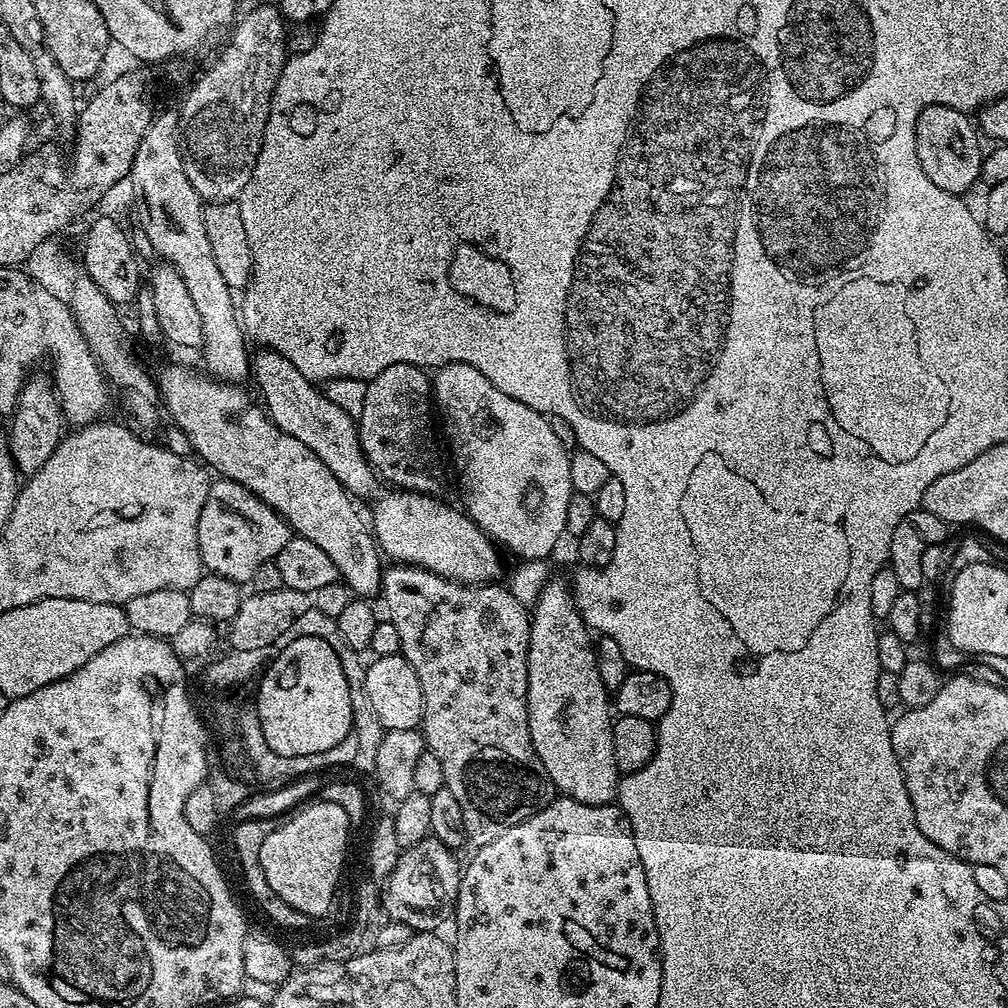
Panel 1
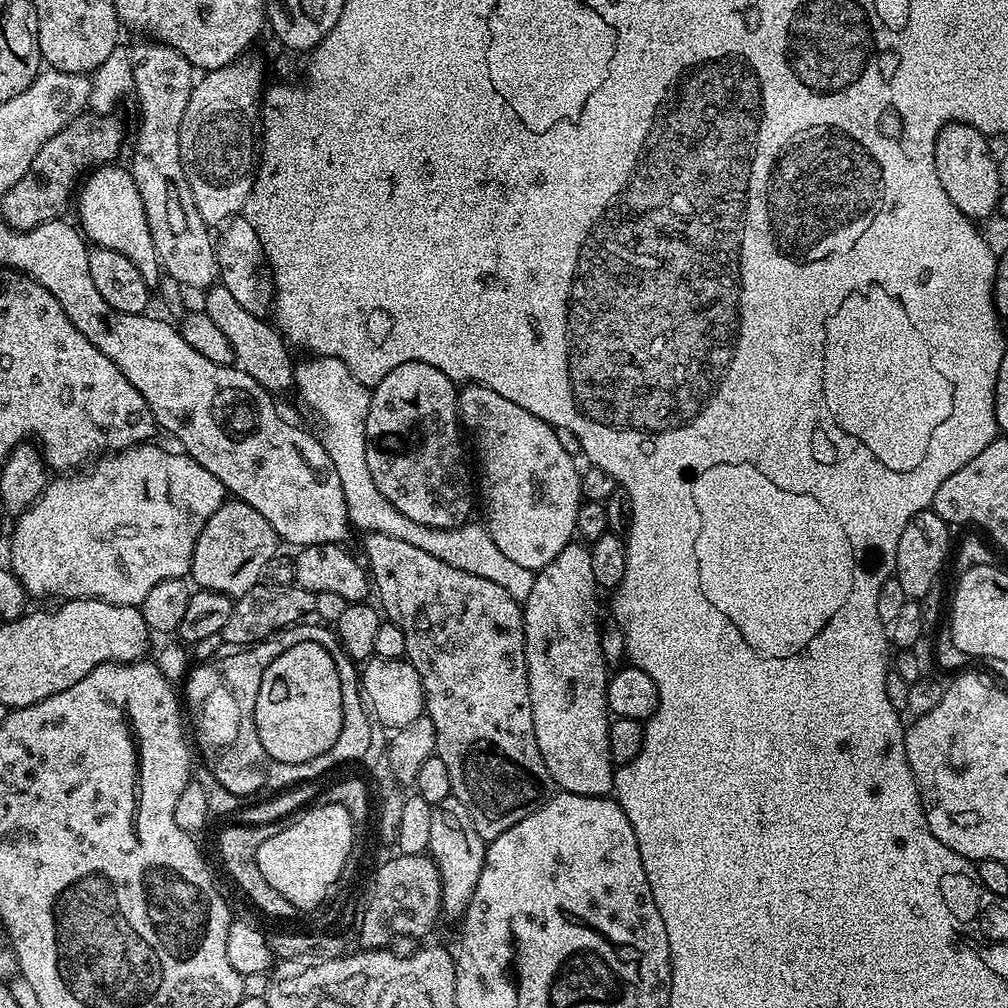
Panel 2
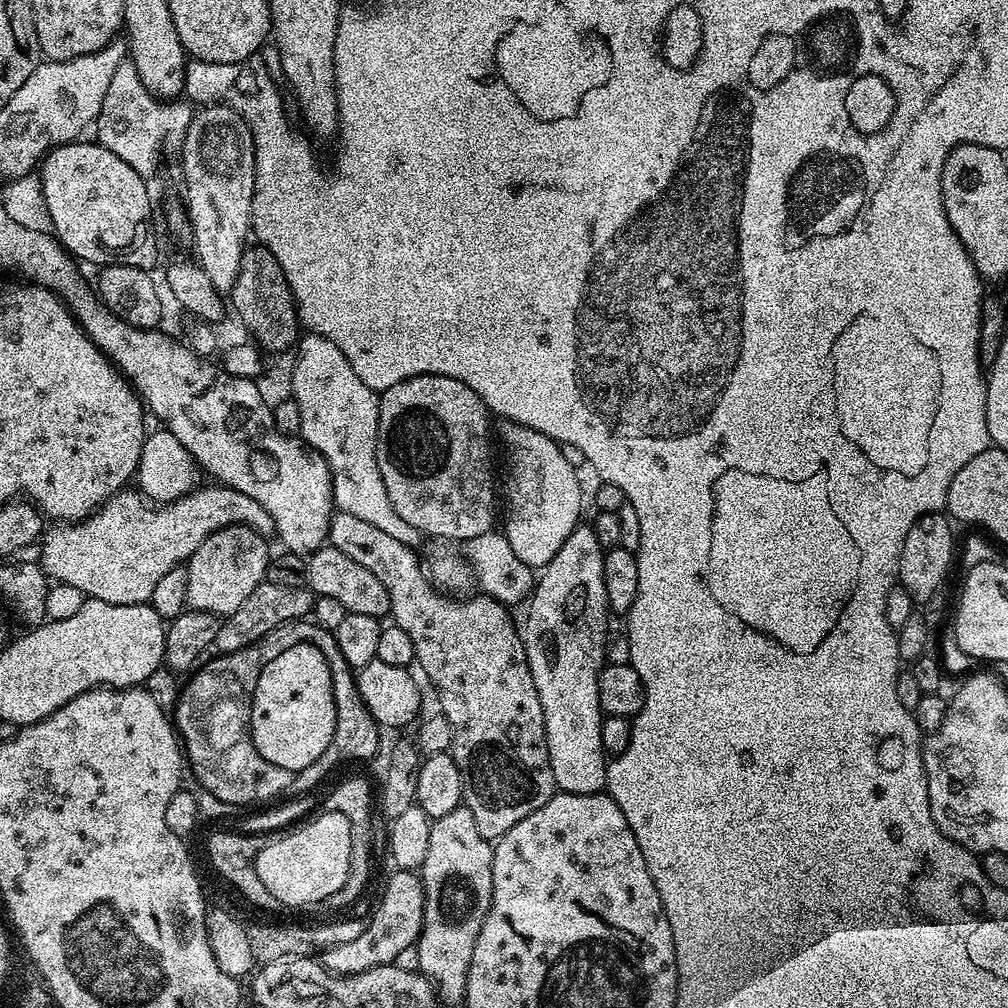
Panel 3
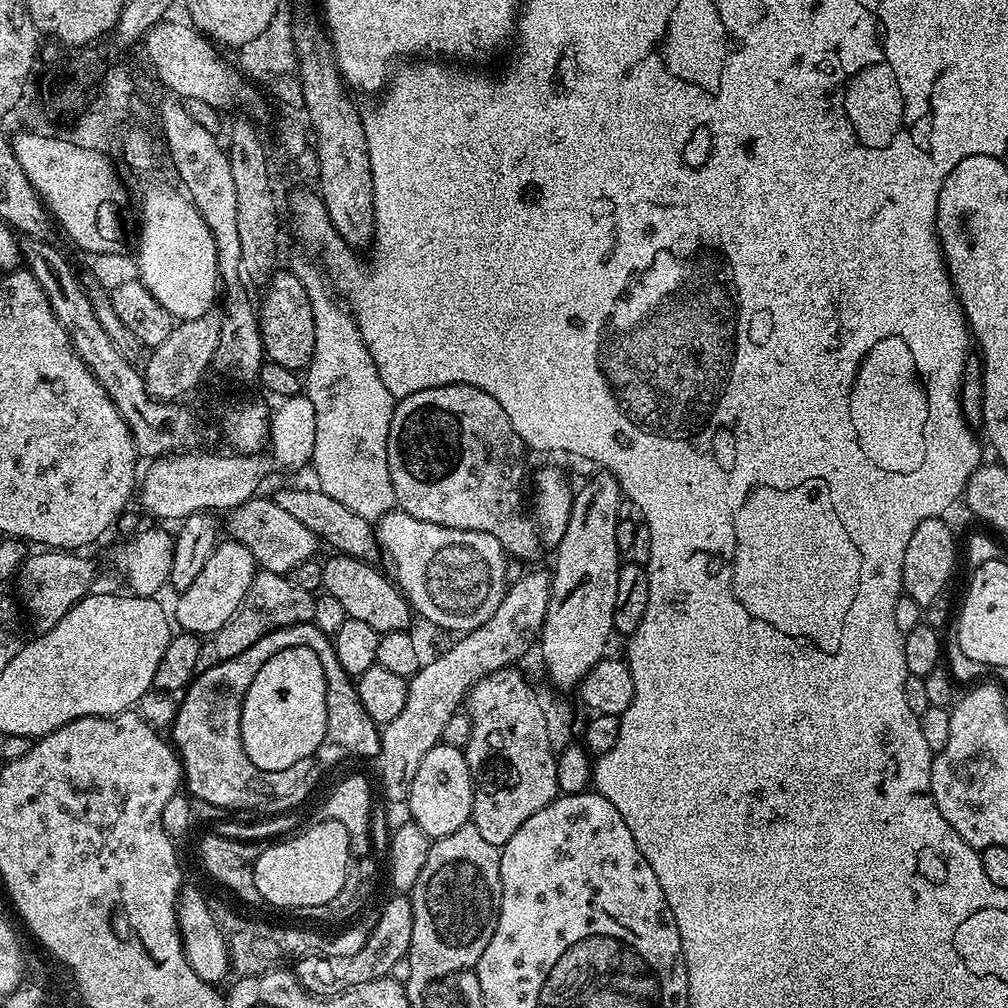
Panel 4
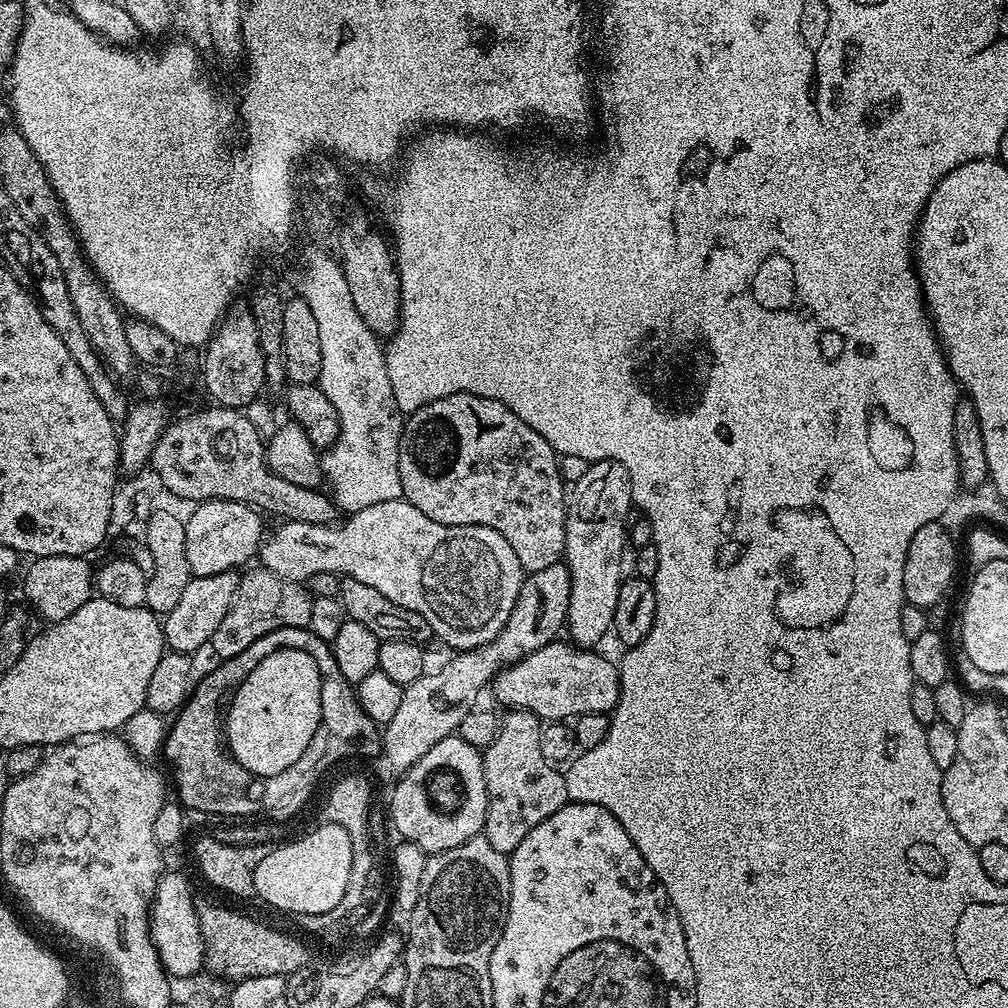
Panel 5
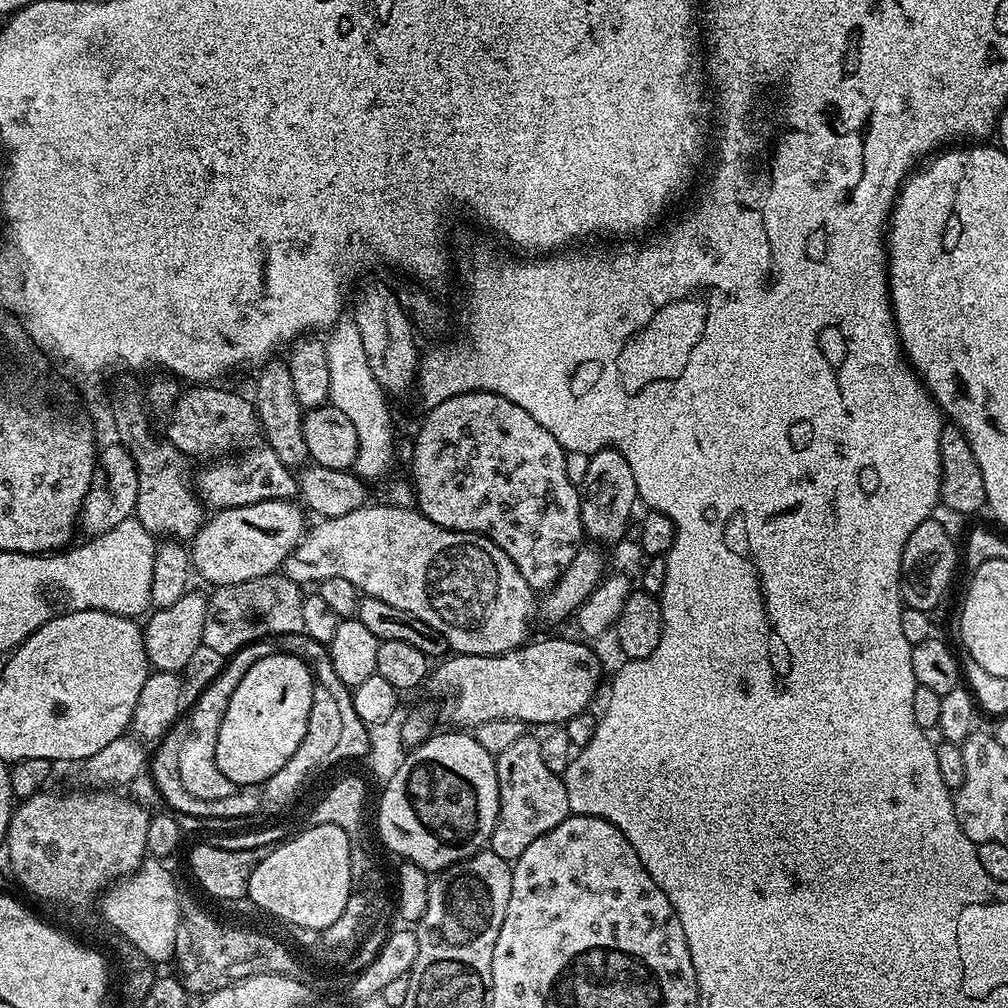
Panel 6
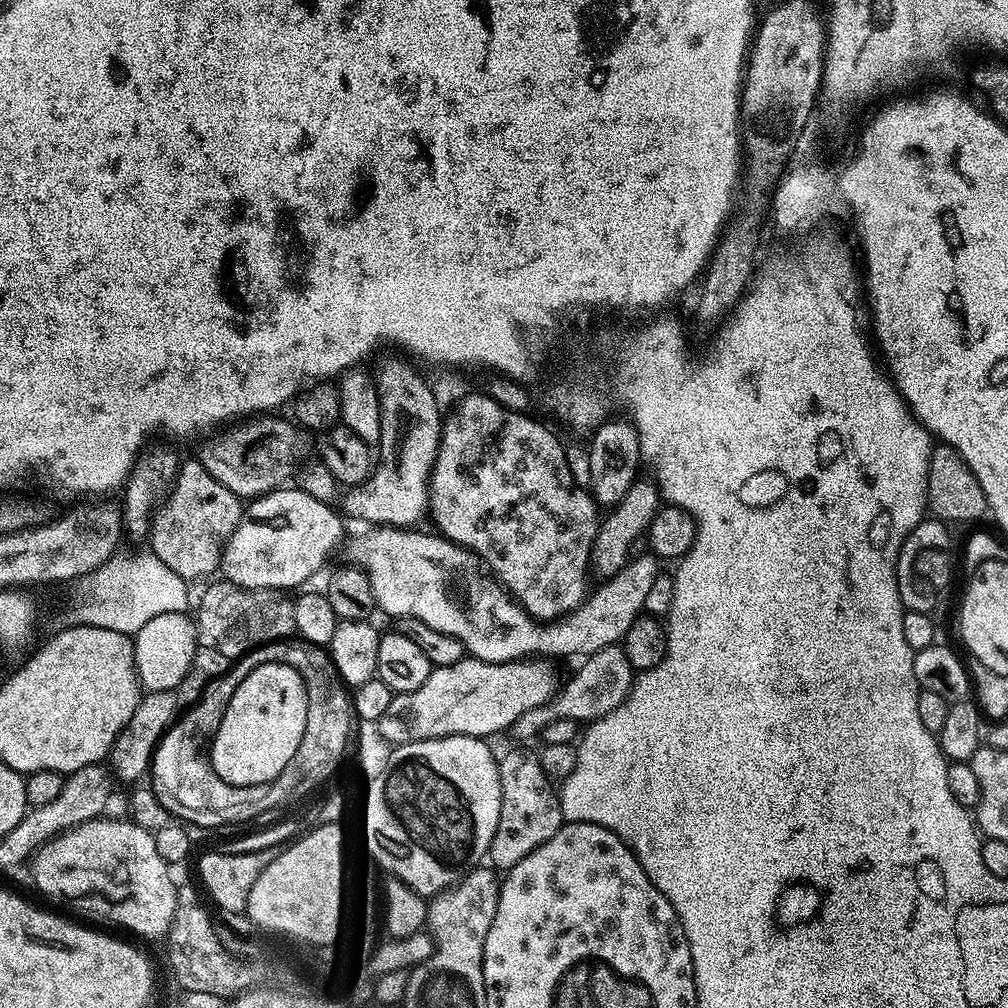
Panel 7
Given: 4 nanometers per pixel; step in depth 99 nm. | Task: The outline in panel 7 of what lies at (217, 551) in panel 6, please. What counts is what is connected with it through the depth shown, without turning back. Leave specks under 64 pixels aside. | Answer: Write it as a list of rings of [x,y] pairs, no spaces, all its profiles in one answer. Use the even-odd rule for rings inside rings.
[[[281,486],[275,491],[255,497],[243,509],[243,516],[237,522],[236,528],[223,542],[218,567],[223,579],[243,588],[293,590],[292,588],[304,586],[299,584],[306,583],[323,566],[332,547],[339,542],[340,535],[344,532],[340,525],[341,517],[338,512],[336,517],[334,509],[332,504],[318,502],[318,498],[310,498],[310,494],[295,486]]]

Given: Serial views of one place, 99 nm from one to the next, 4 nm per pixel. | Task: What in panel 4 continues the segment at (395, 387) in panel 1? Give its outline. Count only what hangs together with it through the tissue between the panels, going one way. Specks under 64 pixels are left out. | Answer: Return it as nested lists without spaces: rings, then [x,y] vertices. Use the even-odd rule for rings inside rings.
[[[447,384],[446,386],[418,390],[409,396],[399,397],[394,410],[394,418],[390,418],[390,438],[388,439],[388,466],[390,482],[393,483],[396,495],[395,507],[414,518],[422,518],[422,522],[434,522],[438,526],[446,526],[454,530],[478,530],[486,534],[494,534],[494,538],[498,538],[498,542],[504,547],[505,553],[509,557],[517,556],[520,560],[536,560],[540,556],[542,541],[535,519],[530,515],[529,509],[528,512],[524,509],[524,479],[527,476],[529,479],[530,476],[530,468],[528,472],[528,464],[524,461],[524,452],[526,453],[526,445],[522,442],[522,438],[518,438],[514,426],[510,426],[510,418],[506,418],[506,410],[502,410],[502,406],[498,406],[498,402],[494,402],[494,398],[490,398],[490,394],[486,394],[474,386]]]

